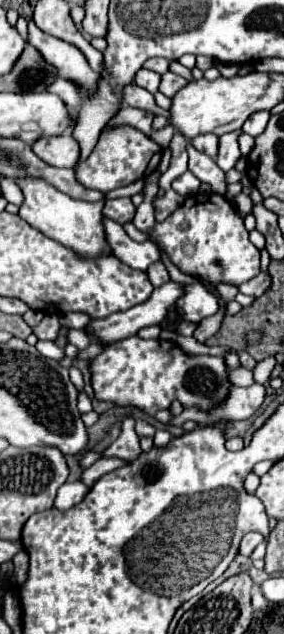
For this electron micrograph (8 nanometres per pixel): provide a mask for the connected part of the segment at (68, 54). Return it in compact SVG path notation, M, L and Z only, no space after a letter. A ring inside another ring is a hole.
M29 20L27 32L29 32L29 44L35 46L43 54L43 58L59 70L59 74L57 74L59 78L69 78L69 80L77 82L85 90L85 94L95 90L99 72L93 72L89 68L85 56L75 46L45 34L43 30L39 30L35 26L33 20Z

